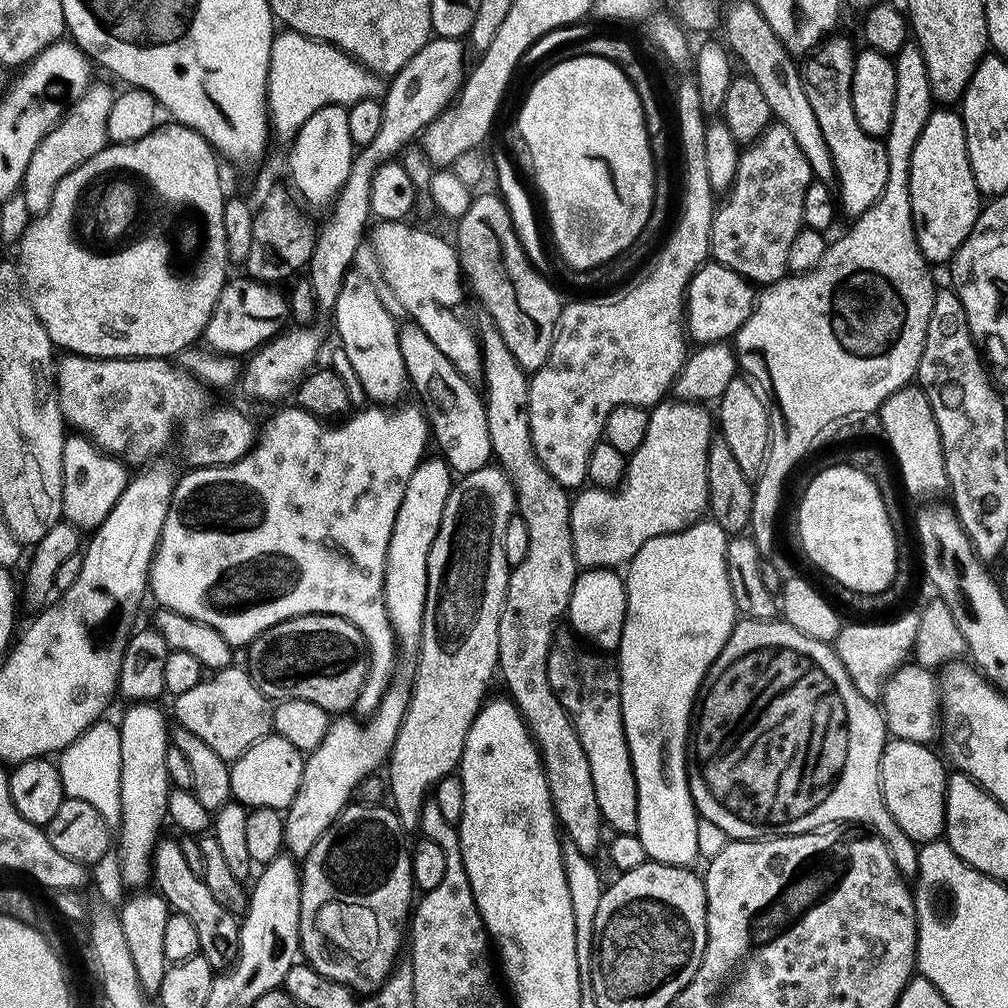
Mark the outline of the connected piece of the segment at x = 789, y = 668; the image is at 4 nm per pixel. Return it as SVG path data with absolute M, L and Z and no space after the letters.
M744 618L732 630L732 637L718 654L715 664L708 670L706 687L698 700L698 715L694 720L694 747L690 752L688 785L697 813L724 830L729 841L762 840L773 836L797 836L803 832L823 830L829 826L867 826L881 836L885 844L909 843L908 835L894 822L880 789L880 759L886 743L884 713L873 701L862 698L846 674L846 666L838 658L835 647L823 640L810 638L783 619L756 620Z

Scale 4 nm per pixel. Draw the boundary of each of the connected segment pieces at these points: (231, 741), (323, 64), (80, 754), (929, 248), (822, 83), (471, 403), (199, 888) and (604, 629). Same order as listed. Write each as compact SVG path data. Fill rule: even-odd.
M236 667L213 671L207 678L200 680L194 690L186 690L174 700L175 723L190 730L190 734L198 734L198 738L202 738L202 742L206 742L214 754L229 762L246 754L254 742L273 731L272 708L268 697L262 695L259 686L243 667Z
M284 30L281 33L273 39L272 53L268 58L266 99L271 131L275 135L277 132L285 142L291 141L313 114L329 104L350 106L359 100L375 97L376 91L381 91L381 81L372 74L365 75L365 80L352 80L344 84L345 57L337 49L300 32Z
M99 720L59 753L57 768L67 797L89 802L109 824L119 825L121 818L121 732L117 723Z
M948 106L937 107L914 146L908 171L912 221L916 227L916 241L929 265L947 265L971 234L980 217L982 197L970 170L966 146L964 118Z
M829 39L824 49L809 62L808 65L803 65L802 75L804 77L805 85L808 89L808 98L810 100L810 106L814 108L814 118L818 120L818 126L822 128L822 138L826 138L826 146L830 150L832 155L832 161L836 167L836 180L838 184L841 184L844 188L864 188L864 192L868 195L868 198L875 198L883 192L886 186L886 178L888 177L888 159L886 158L886 150L884 149L883 143L877 137L866 134L860 126L858 126L858 120L854 118L854 102L852 101L852 62L854 59L854 48L851 48L844 40L832 40Z
M408 322L400 328L400 349L406 362L411 387L424 399L431 435L440 443L442 459L453 473L479 473L493 459L490 430L486 422L486 410L479 391L473 381L467 380L458 369L426 338L426 334L415 323Z
M179 839L157 840L156 849L152 852L150 880L155 891L168 901L169 909L194 922L194 930L198 930L199 955L204 956L214 970L227 969L240 950L241 921L237 913L226 910L226 906L222 906L222 902L218 902L214 894L210 894L210 886L206 886L203 875L190 870Z
M609 567L586 568L577 575L574 590L570 594L566 620L567 623L572 623L573 630L582 639L589 640L584 642L600 650L619 649L627 617L628 586L625 577L619 571Z

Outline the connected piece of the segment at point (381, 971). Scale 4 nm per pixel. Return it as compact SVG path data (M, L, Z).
M349 803L340 817L314 842L302 860L300 882L300 950L303 959L318 974L345 984L356 994L380 989L398 963L400 943L406 940L406 925L414 904L412 853L404 841L406 829L391 807Z

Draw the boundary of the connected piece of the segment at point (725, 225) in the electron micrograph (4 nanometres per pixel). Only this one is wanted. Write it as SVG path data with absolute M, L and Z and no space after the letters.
M779 122L769 125L760 139L741 151L735 181L727 193L729 196L725 203L723 201L717 207L713 215L713 259L748 278L764 274L772 282L783 279L790 246L804 224L805 194L813 179L812 167L809 166L798 142L794 141L790 130Z

